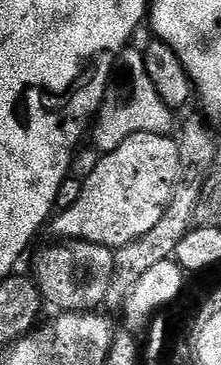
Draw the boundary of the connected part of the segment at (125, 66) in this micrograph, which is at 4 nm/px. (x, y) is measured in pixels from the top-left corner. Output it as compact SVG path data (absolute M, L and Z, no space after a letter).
M134 49L121 51L116 63L116 73L111 77L104 100L92 119L92 146L99 155L111 154L113 150L120 148L120 144L124 144L124 140L128 140L128 136L136 136L140 132L170 134L175 129L175 111L170 110L164 100L160 100L160 92L156 92L148 77L148 68L144 68L142 50Z

